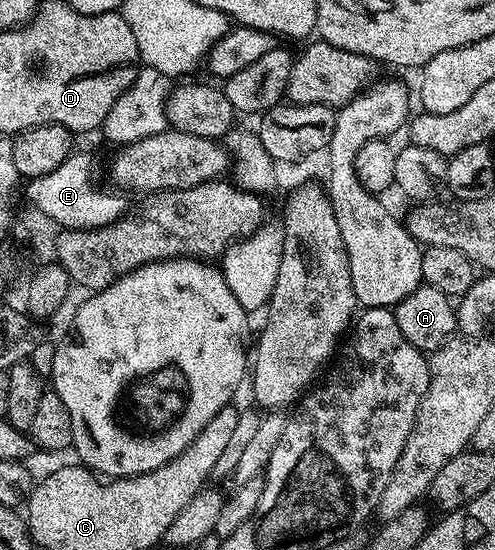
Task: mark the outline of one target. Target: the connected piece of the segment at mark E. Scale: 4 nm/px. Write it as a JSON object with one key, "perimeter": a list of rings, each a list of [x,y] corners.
{"perimeter":[[[72,155],[53,171],[44,177],[36,177],[30,182],[27,193],[33,205],[49,215],[59,225],[60,230],[65,229],[100,229],[123,216],[125,204],[119,197],[111,193],[102,193],[95,189],[91,183],[91,165],[83,157]]]}

